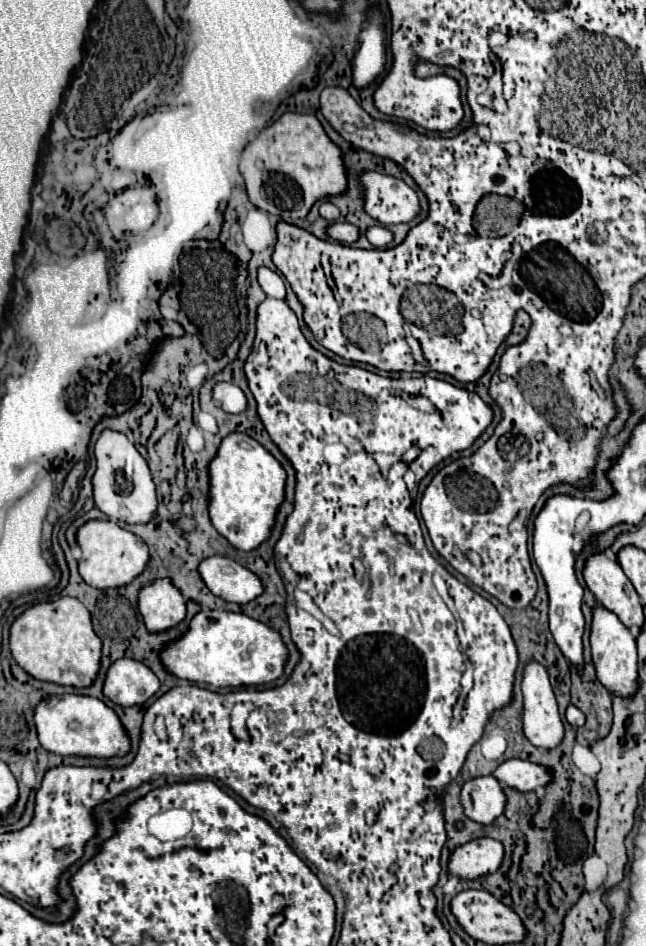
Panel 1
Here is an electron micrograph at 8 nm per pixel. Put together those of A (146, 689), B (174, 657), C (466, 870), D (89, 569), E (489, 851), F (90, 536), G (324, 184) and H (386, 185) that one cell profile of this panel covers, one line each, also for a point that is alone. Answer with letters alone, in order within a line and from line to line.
A
B
C E
D F
G
H

